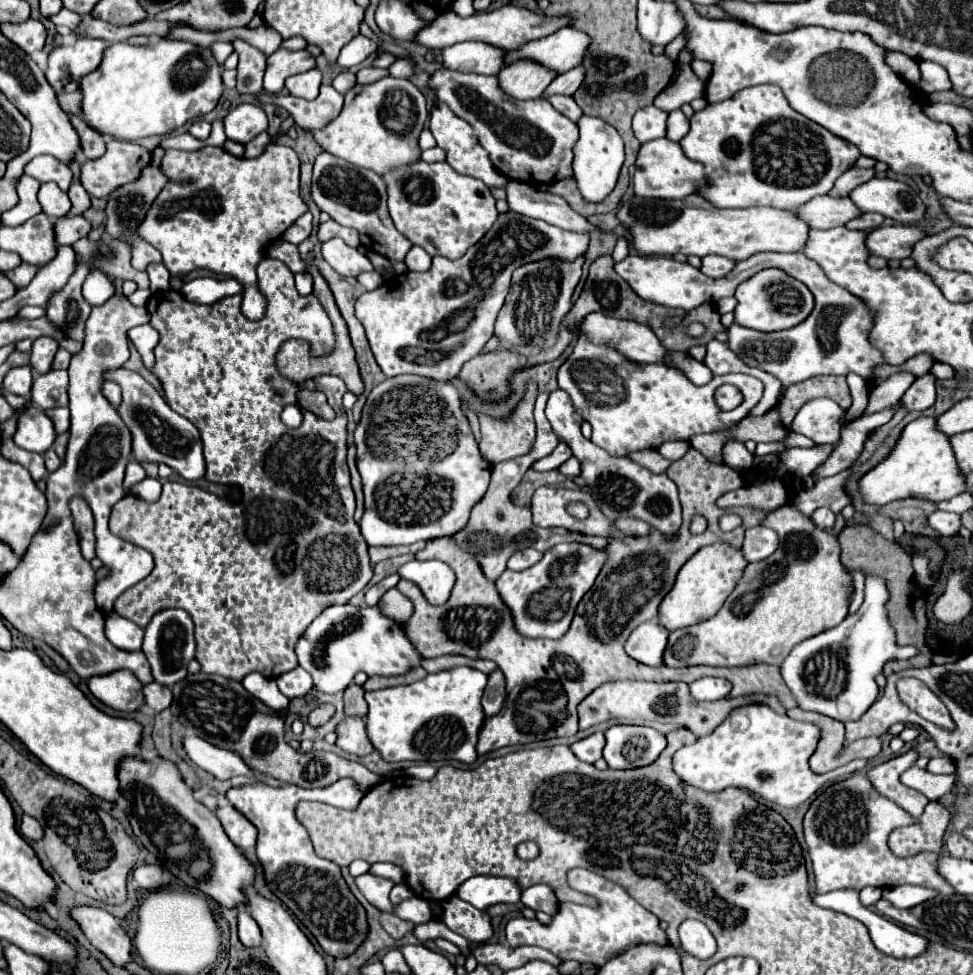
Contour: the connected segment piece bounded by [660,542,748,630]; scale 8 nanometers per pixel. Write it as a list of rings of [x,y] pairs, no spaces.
[[[710,544],[700,548],[678,572],[674,588],[668,592],[668,596],[660,604],[660,624],[664,624],[668,630],[686,628],[700,620],[712,618],[724,604],[724,600],[730,596],[734,586],[744,574],[744,568],[748,566],[748,560],[742,556],[742,548],[734,548],[730,544]]]

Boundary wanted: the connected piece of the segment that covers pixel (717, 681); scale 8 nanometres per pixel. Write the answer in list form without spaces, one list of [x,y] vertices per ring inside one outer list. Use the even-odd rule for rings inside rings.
[[[700,678],[690,684],[690,692],[696,700],[718,700],[724,698],[728,690],[724,678]]]

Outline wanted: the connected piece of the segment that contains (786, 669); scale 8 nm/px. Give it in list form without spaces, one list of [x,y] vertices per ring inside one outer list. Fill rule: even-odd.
[[[874,574],[866,576],[866,588],[864,588],[864,602],[858,608],[856,614],[848,614],[844,622],[840,622],[838,626],[824,630],[804,642],[800,642],[784,660],[782,668],[782,676],[788,684],[788,688],[792,690],[792,694],[796,696],[800,708],[804,710],[812,710],[812,712],[820,712],[824,716],[830,716],[834,720],[840,722],[848,722],[848,720],[858,720],[878,698],[880,688],[876,682],[876,676],[882,674],[884,664],[890,660],[905,660],[916,656],[919,650],[915,646],[898,646],[896,642],[896,632],[888,620],[888,610],[886,610],[886,602],[888,602],[888,588],[886,588],[886,580]],[[824,652],[836,652],[840,656],[840,660],[844,660],[846,666],[846,684],[842,690],[838,692],[830,692],[826,684],[828,674],[822,672],[820,668],[820,656]]]

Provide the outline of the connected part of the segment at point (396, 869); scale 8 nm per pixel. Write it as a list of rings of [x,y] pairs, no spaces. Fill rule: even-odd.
[[[382,862],[372,864],[372,874],[382,876],[382,878],[388,878],[388,880],[392,880],[396,884],[400,884],[400,882],[406,880],[404,878],[404,870],[400,866],[396,866],[396,864],[382,864]]]

